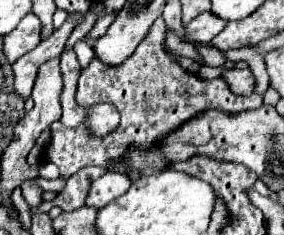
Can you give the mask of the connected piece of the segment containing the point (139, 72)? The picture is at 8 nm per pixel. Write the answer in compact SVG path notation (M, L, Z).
M157 18L155 26L151 26L139 48L121 66L105 66L103 62L97 62L97 58L93 58L93 62L81 72L75 98L77 104L87 106L91 102L111 102L121 114L121 124L113 134L105 138L93 138L89 136L85 126L67 128L61 122L53 122L51 142L49 146L45 146L43 156L47 162L57 164L61 178L69 178L85 166L99 166L107 170L113 166L113 162L125 158L133 148L145 150L157 146L169 132L177 130L181 124L205 110L221 110L231 114L261 106L261 96L237 96L229 90L223 78L201 80L195 74L185 72L163 50L163 42L165 22L163 18Z

